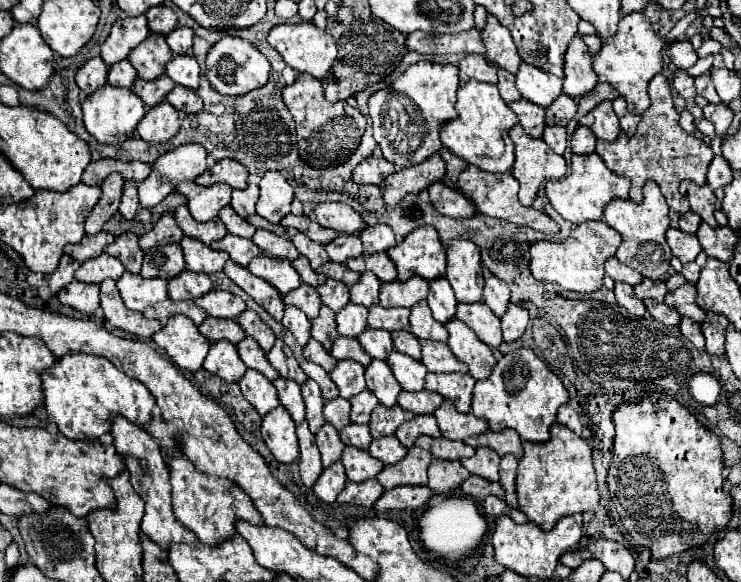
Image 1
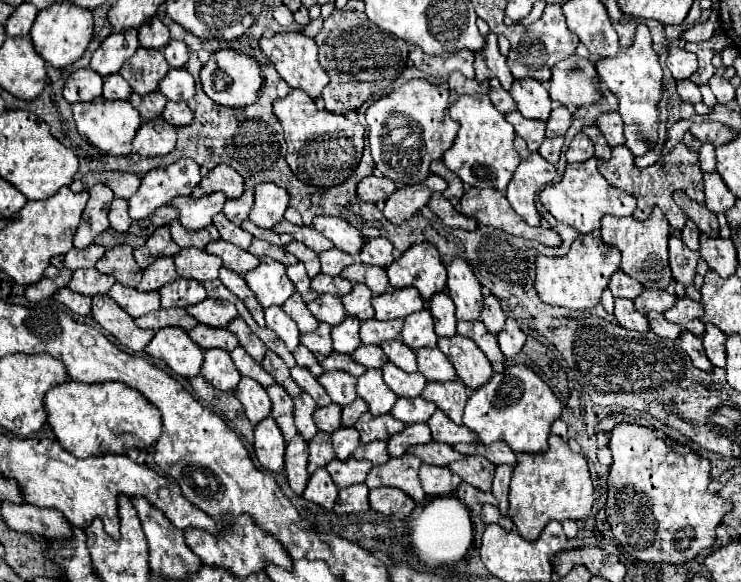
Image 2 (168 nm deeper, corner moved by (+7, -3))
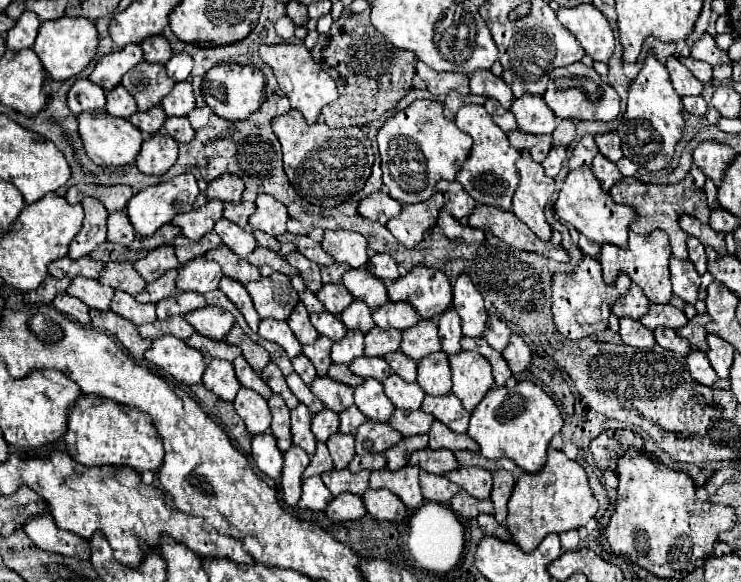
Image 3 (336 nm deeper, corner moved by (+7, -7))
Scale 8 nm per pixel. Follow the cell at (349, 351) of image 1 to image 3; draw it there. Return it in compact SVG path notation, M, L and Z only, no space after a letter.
M336 363L330 367L328 377L334 379L334 381L340 381L344 385L350 385L350 387L358 387L362 383L362 379L358 379L356 375L352 375L352 371L346 365L336 365Z

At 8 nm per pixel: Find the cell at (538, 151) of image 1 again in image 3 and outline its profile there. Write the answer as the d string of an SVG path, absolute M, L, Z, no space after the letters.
M522 151L522 157L518 161L518 171L520 171L520 185L512 199L514 205L512 211L542 241L548 241L552 237L552 227L546 223L544 207L554 193L554 179L544 175L542 165L536 163L528 155L528 151Z

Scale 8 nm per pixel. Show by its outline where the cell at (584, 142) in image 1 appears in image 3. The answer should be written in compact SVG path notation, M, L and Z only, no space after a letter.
M586 135L578 141L578 145L572 151L572 157L568 161L570 171L580 169L580 167L592 167L592 159L598 155L598 147L594 143L592 135Z

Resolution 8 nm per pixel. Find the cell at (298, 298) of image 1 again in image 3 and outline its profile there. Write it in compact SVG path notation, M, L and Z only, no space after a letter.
M302 303L296 305L296 309L292 311L290 319L288 319L288 325L290 329L294 331L296 339L302 343L302 345L308 345L308 343L314 343L318 339L318 331L312 327L310 319L308 319L308 311Z

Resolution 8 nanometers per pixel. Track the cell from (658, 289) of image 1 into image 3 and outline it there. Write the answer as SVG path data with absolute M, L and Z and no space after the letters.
M652 305L650 311L640 319L644 327L654 331L656 327L668 327L668 329L680 329L688 323L684 311L672 307L672 305Z

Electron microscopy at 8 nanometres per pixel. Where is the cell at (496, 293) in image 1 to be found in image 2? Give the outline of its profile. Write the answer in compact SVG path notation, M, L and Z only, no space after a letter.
M490 293L484 297L484 311L480 315L480 321L484 321L486 329L490 333L498 333L502 327L504 327L504 313L502 313L502 307L500 307L500 301Z

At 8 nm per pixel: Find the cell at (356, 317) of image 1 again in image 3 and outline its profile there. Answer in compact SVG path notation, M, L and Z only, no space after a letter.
M348 331L346 337L332 345L332 363L350 365L352 359L364 355L364 335L360 331Z

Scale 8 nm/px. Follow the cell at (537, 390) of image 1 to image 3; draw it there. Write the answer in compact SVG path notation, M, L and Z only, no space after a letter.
M520 381L510 387L494 387L486 393L470 417L468 435L480 445L480 453L488 459L508 457L524 473L538 473L546 463L550 439L560 433L562 417L556 403L534 383Z

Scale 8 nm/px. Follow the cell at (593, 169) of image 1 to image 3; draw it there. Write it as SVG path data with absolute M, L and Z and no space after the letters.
M584 167L570 171L570 175L566 177L566 181L560 189L558 201L554 203L554 211L556 211L558 219L572 223L590 241L596 241L600 245L610 243L610 245L618 245L622 249L628 247L628 225L636 219L636 211L632 207L614 203L614 199L600 189L600 183L594 177L592 169L588 171Z

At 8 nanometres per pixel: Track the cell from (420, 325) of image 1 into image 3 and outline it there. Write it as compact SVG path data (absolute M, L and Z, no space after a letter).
M434 319L420 321L416 327L410 327L402 333L402 353L408 355L414 361L424 359L430 353L440 351L440 337L438 337L438 325Z

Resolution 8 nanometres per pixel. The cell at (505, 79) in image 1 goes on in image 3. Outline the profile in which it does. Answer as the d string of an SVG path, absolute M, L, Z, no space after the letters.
M488 99L488 101L484 103L484 107L486 107L486 111L492 115L492 121L494 121L504 133L510 133L510 131L518 129L514 115L512 115L510 111L504 111L504 109L500 107L500 103L496 103L494 99Z

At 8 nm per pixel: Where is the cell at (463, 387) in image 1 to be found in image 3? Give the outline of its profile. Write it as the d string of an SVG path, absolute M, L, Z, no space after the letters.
M448 393L444 397L432 397L426 395L422 401L422 411L434 415L440 423L444 423L454 433L466 433L470 413L462 407L460 399L454 393Z

